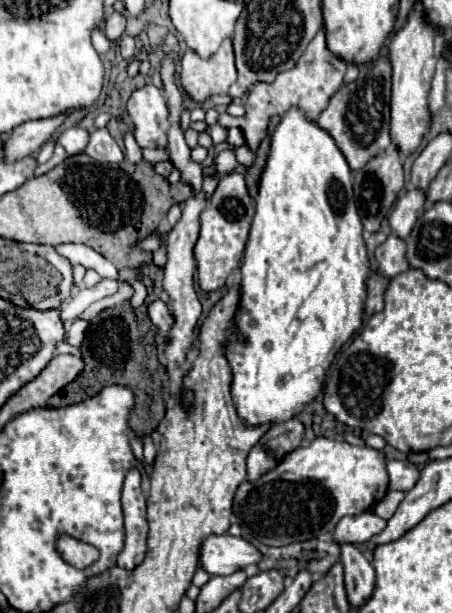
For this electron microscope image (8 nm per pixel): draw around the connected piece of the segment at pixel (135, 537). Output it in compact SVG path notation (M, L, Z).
M132 468L132 472L128 472L124 480L122 510L124 510L126 542L124 542L124 550L118 556L118 566L132 570L146 556L146 536L148 536L146 498L142 494L140 472L136 468Z

